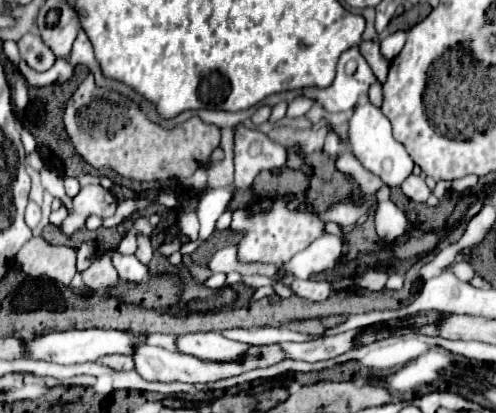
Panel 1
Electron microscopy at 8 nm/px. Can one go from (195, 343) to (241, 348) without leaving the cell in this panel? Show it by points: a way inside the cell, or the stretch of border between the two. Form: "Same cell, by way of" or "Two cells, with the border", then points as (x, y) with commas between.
Same cell, by way of (193, 347)

